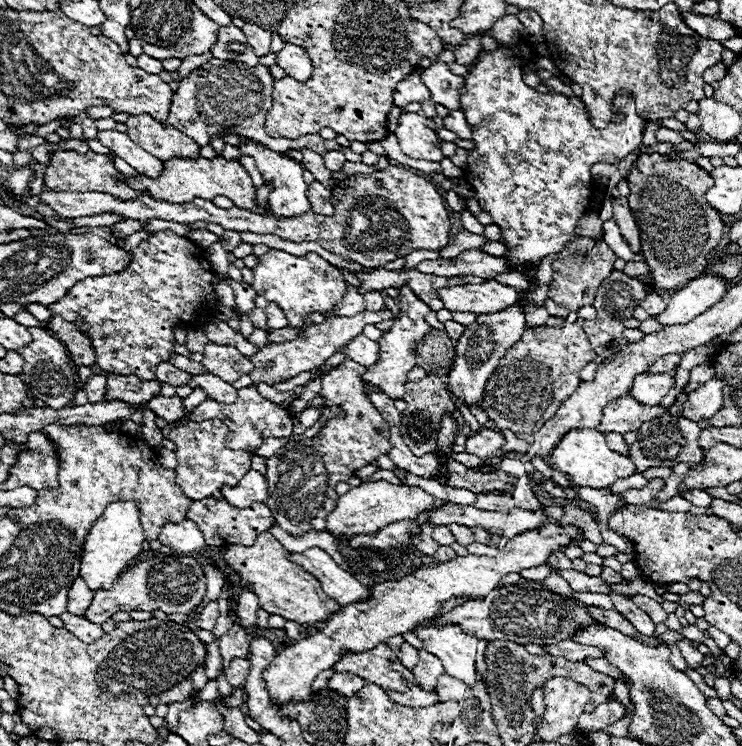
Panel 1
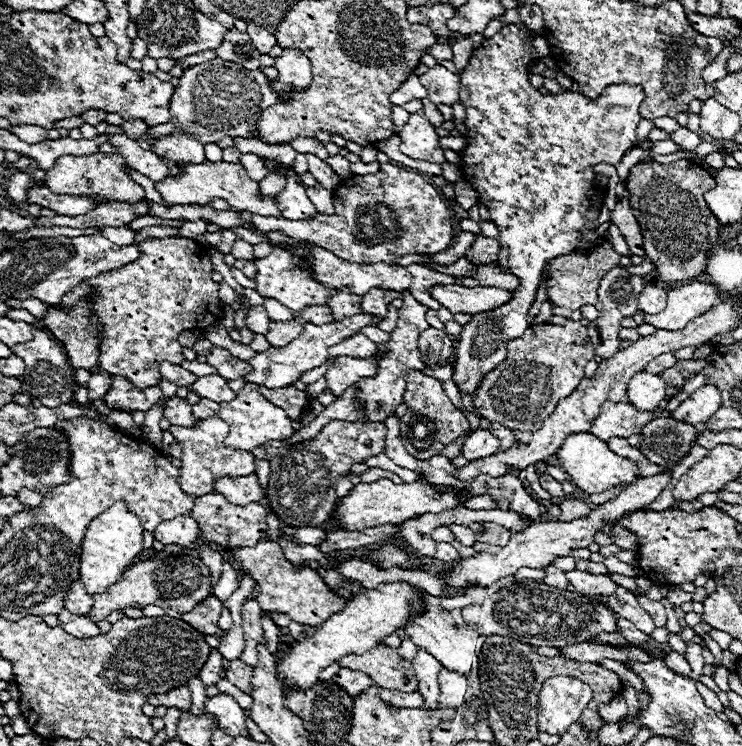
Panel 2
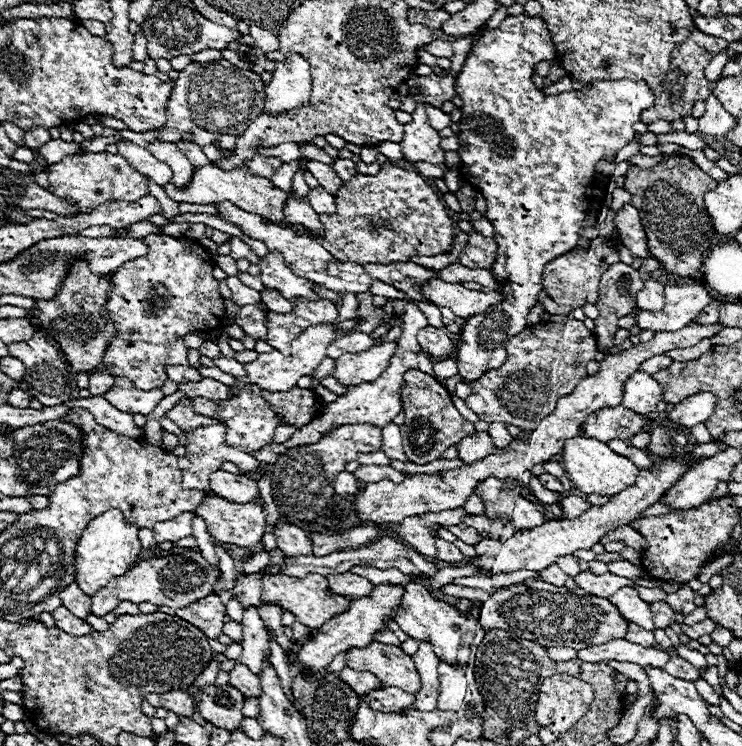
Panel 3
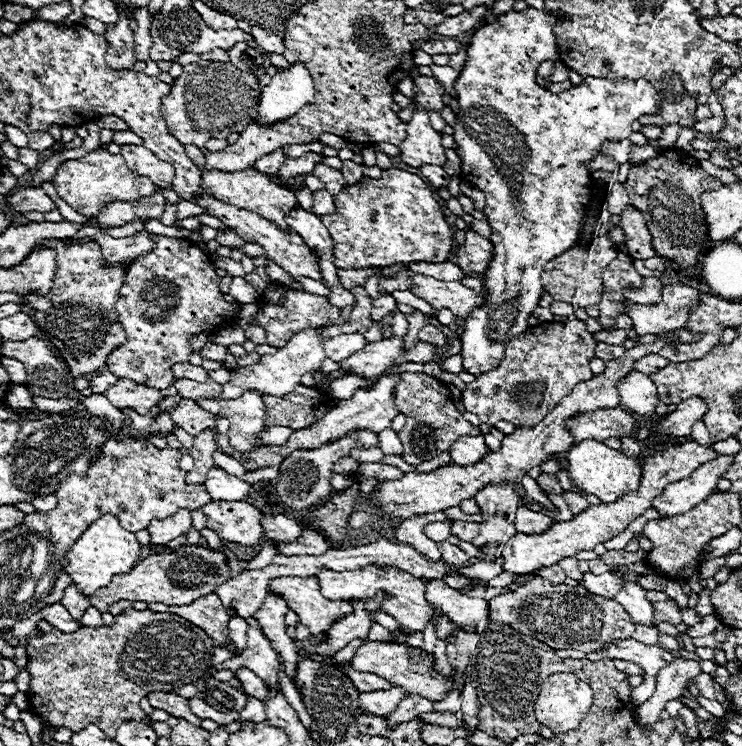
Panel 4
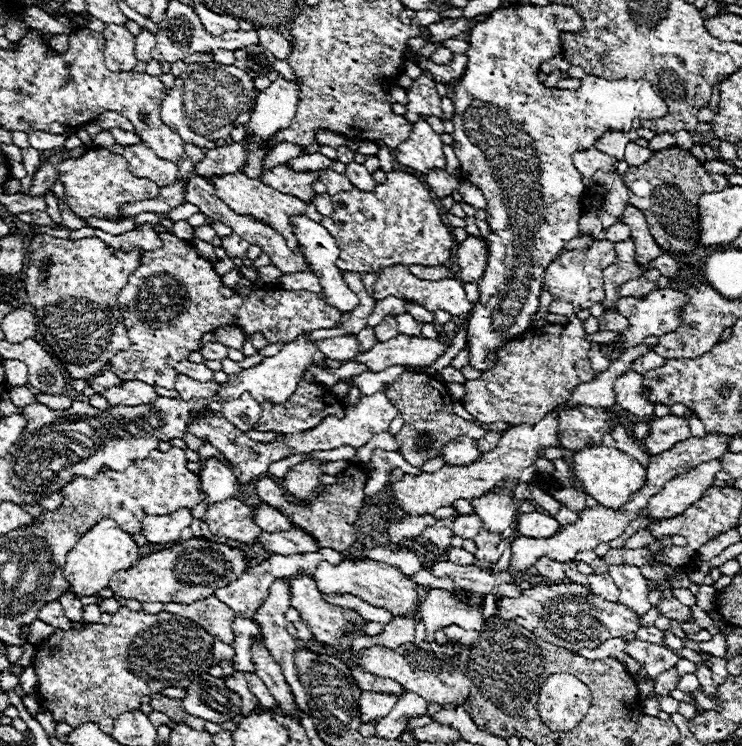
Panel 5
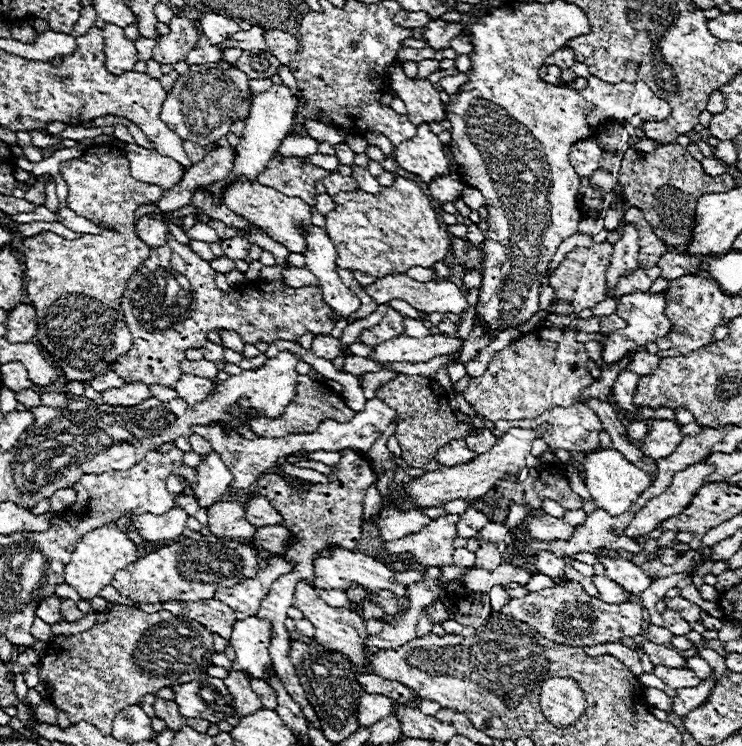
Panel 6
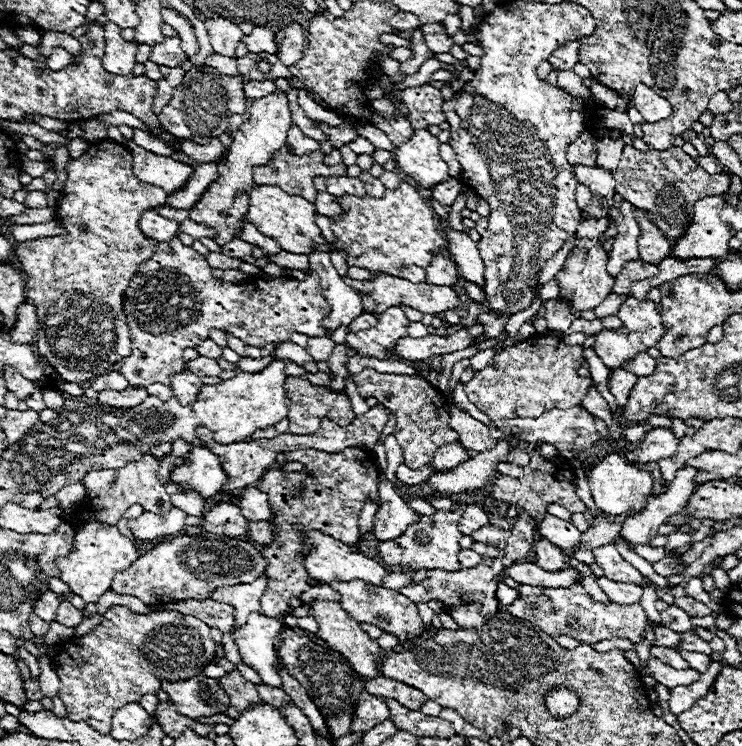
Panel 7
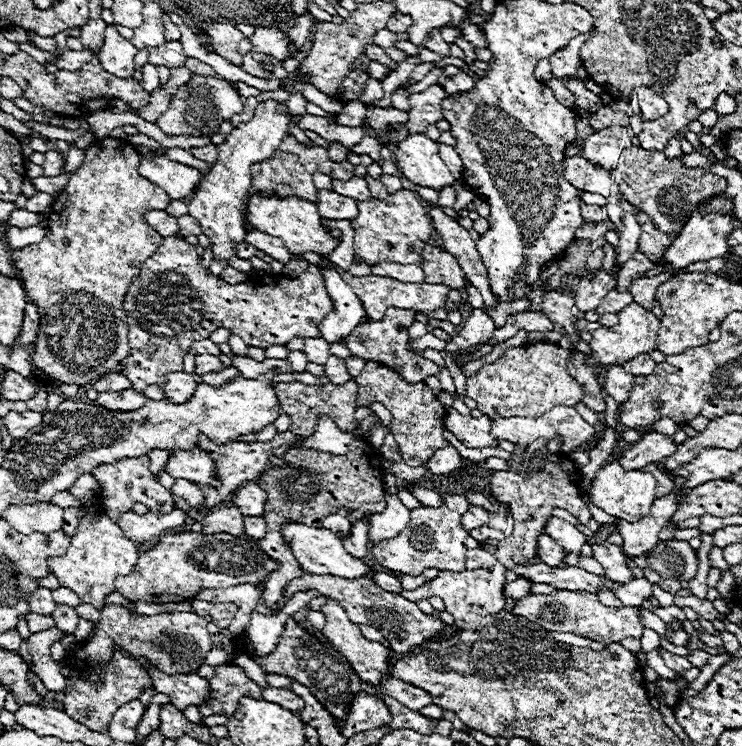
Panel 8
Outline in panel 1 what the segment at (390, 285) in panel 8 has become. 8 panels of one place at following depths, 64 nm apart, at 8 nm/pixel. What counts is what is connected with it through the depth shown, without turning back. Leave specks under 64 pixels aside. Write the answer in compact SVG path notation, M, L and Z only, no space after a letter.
M486 280L482 284L464 284L452 288L440 288L438 298L450 312L474 312L490 314L500 312L520 300L520 294L496 280Z

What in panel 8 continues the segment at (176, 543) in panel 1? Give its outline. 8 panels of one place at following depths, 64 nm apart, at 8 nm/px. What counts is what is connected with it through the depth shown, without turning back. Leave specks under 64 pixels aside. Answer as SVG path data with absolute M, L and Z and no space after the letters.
M174 508L170 514L154 514L154 512L146 512L146 514L136 514L136 512L124 512L118 518L122 536L126 536L128 540L134 542L148 542L156 536L160 536L162 532L168 532L172 528L178 528L186 522L186 512L180 508Z

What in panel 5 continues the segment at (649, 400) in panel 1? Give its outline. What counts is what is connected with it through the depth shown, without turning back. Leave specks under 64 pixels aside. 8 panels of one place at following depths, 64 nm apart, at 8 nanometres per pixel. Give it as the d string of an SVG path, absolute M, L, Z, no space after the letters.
M626 372L624 376L616 378L614 382L614 392L616 392L616 404L636 416L652 416L654 414L654 404L648 404L646 392L642 386L642 374L638 372Z

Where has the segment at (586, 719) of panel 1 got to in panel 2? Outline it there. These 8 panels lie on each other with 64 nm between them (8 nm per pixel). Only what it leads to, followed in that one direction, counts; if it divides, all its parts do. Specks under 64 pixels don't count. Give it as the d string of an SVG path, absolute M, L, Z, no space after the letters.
M616 696L612 704L602 704L602 706L598 706L598 714L600 714L604 720L608 720L610 724L612 724L612 722L618 722L626 712L628 712L628 706L626 706L626 700L624 700L622 696Z

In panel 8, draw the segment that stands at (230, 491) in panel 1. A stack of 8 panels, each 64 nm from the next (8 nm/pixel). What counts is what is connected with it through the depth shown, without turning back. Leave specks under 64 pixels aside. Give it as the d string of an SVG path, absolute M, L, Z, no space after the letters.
M194 448L194 450L176 450L174 454L170 454L170 458L166 462L166 472L170 476L174 476L174 478L184 478L184 480L190 480L190 482L196 482L196 484L212 484L212 486L218 484L214 480L214 462L200 448Z

